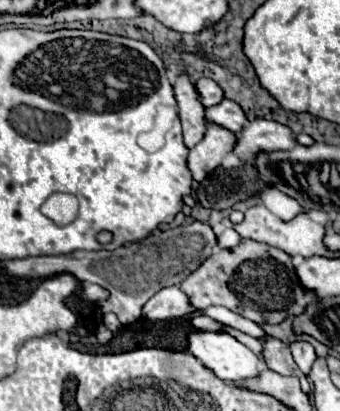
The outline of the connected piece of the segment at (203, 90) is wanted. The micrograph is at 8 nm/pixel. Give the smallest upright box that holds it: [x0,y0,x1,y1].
[196,79,224,107]

